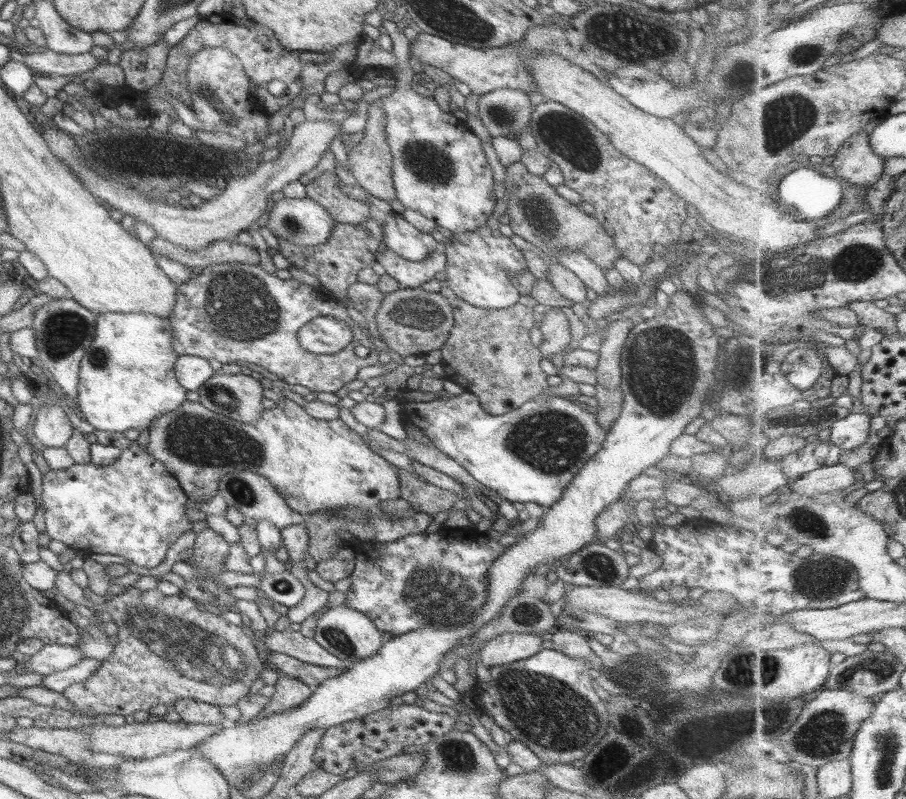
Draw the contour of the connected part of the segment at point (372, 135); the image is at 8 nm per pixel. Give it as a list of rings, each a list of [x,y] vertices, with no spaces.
[[[375,100],[367,106],[367,121],[364,127],[362,138],[355,144],[354,149],[347,153],[347,167],[349,172],[357,180],[357,184],[367,193],[379,200],[393,200],[395,198],[394,186],[392,183],[392,160],[389,148],[385,144],[384,123],[385,115],[381,111],[381,100]]]

